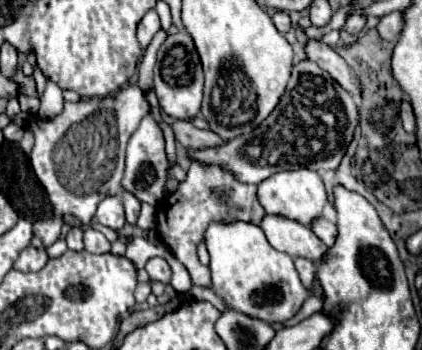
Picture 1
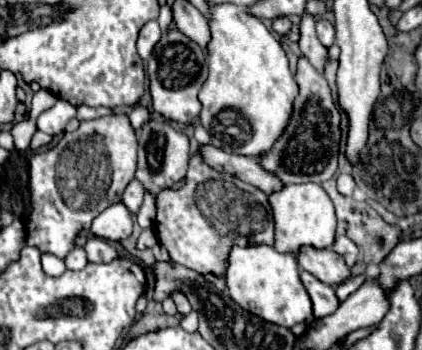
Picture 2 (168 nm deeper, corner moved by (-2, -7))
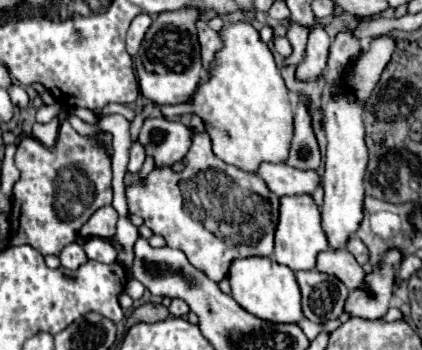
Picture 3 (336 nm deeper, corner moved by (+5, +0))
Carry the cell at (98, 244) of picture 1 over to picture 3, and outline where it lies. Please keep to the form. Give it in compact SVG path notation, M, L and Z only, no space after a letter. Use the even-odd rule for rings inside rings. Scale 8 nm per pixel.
M88 238L84 244L84 252L90 260L98 260L104 264L114 264L116 262L116 248L112 246L112 242L102 240L102 238Z

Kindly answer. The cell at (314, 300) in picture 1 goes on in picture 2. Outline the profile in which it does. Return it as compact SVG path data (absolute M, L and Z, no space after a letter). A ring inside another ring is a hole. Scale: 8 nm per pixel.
M360 274L348 281L344 282L343 284L339 285L336 288L336 296L337 296L338 300L340 302L342 302L345 299L347 299L347 297L349 297L349 295L354 293L364 283L366 278L367 277L365 274Z

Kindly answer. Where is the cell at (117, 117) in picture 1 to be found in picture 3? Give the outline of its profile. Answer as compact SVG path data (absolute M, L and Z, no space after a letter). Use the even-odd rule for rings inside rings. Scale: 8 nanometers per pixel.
M68 122L62 124L52 148L36 138L24 138L14 154L14 164L22 174L12 190L10 242L14 246L30 244L42 256L58 256L64 246L76 240L78 230L96 208L112 204L110 156L98 144L96 134L80 136Z

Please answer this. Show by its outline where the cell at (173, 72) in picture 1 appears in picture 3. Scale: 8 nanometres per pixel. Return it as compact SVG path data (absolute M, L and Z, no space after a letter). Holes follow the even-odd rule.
M180 8L174 12L162 12L144 36L140 52L134 58L134 68L142 96L146 96L158 106L182 104L196 90L200 72L204 70L200 62L200 44L196 36L196 20L200 20L200 14L200 8Z

